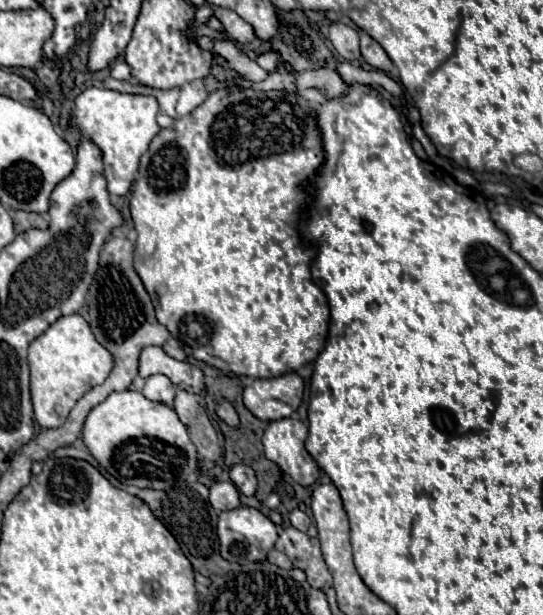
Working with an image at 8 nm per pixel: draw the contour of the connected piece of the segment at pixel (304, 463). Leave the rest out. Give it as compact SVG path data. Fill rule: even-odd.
M295 418L275 420L263 436L265 456L275 462L293 482L311 486L319 478L319 466L305 450L307 426Z

